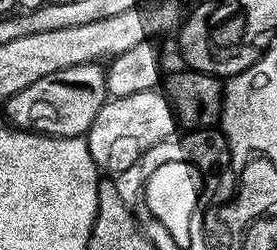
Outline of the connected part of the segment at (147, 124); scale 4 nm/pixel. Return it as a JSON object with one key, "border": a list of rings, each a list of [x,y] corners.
{"border":[[[157,89],[134,93],[130,97],[109,98],[102,109],[98,109],[98,117],[94,117],[94,125],[90,125],[86,138],[97,171],[117,177],[123,171],[135,168],[148,149],[172,139],[176,131],[178,124],[170,101],[163,90]]]}

